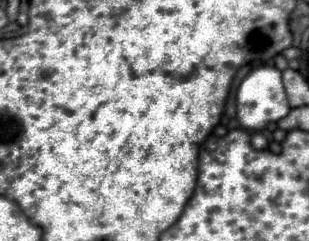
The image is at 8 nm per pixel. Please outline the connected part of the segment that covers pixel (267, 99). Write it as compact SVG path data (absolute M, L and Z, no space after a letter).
M256 65L236 89L236 109L238 121L248 131L262 131L268 123L280 121L290 113L290 105L286 99L286 91L282 85L282 75L276 65Z

